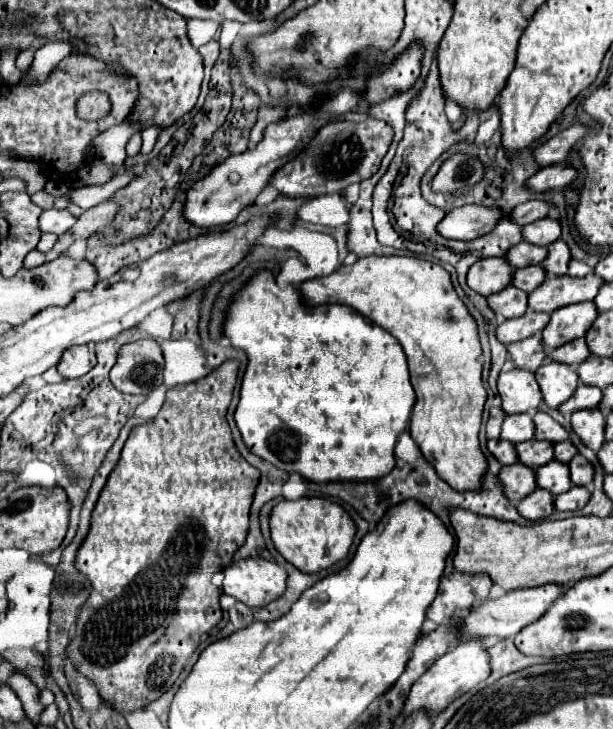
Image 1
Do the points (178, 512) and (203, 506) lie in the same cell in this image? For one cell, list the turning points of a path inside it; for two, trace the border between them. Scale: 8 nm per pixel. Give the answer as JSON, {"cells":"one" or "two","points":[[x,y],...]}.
{"cells":"one","points":[[189,501]]}

